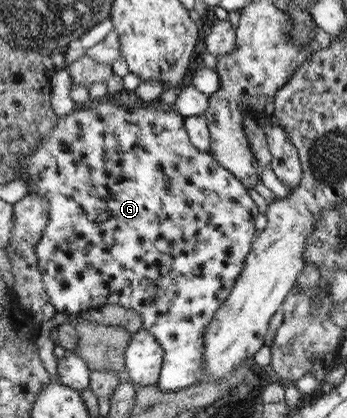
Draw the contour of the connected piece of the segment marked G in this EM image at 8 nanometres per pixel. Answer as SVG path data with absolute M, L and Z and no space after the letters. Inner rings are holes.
M110 97L88 105L76 106L72 114L58 118L57 125L52 132L41 140L38 148L24 158L25 178L30 180L30 193L38 193L46 200L49 209L49 221L43 232L43 237L36 245L36 254L39 257L39 269L46 286L47 294L57 312L70 315L86 312L90 309L99 309L106 304L120 304L139 312L144 322L142 328L155 335L164 349L162 376L159 377L157 387L166 392L186 389L201 383L203 380L204 335L212 317L220 309L223 302L231 294L240 274L243 272L246 258L252 250L254 238L254 218L258 216L258 208L251 198L250 190L237 176L225 168L215 155L202 152L190 139L185 126L185 117L171 110L159 110L146 103L135 104L131 110L121 106L120 99Z

